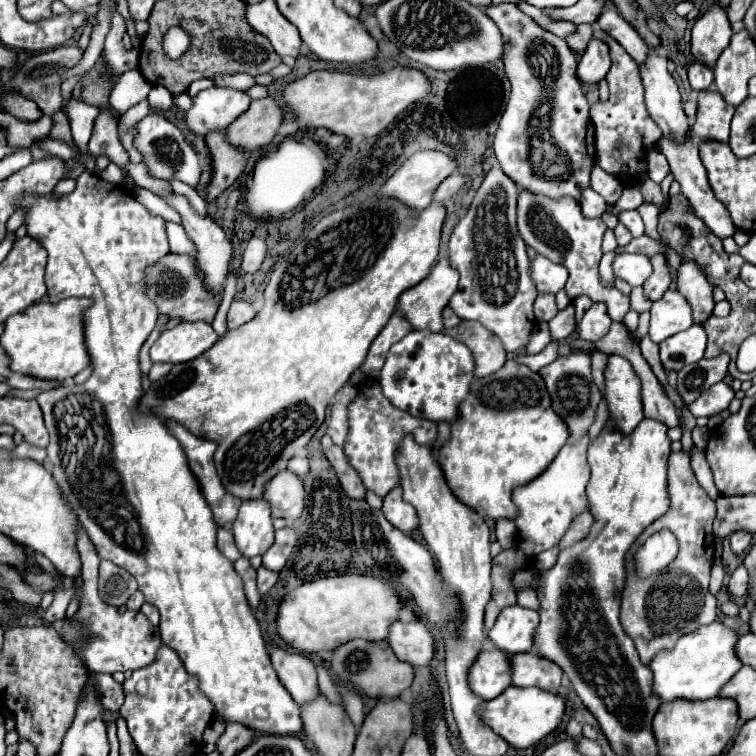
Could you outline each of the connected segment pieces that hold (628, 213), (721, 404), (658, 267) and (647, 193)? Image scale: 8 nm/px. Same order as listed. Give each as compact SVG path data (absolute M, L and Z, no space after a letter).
M622 210L618 214L618 220L630 230L630 234L634 238L638 238L638 236L644 234L644 222L642 222L642 218L640 218L640 214L636 210Z
M718 382L714 386L710 386L708 390L704 390L698 400L694 400L688 408L690 412L698 418L698 416L714 416L722 410L728 408L728 404L734 398L734 390L726 384L726 382Z
M660 254L652 256L650 262L654 270L652 270L652 276L642 284L642 288L648 300L658 300L670 288L670 270L668 270L666 258Z
M646 176L644 180L640 180L638 188L640 188L642 194L644 194L644 202L652 202L652 204L656 204L656 206L668 204L668 200L664 200L664 196L660 196L660 186L654 184L648 176Z

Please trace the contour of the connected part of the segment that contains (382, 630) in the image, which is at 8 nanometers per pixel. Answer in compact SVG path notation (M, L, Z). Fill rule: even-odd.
M340 574L312 580L286 594L278 612L278 634L302 654L332 652L354 638L386 640L390 624L398 620L402 600L378 576Z

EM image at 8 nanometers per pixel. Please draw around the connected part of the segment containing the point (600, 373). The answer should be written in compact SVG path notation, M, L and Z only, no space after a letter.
M594 350L594 352L590 352L590 358L592 358L592 376L594 376L594 382L602 390L602 384L604 384L604 368L606 368L608 354L604 354L600 350Z

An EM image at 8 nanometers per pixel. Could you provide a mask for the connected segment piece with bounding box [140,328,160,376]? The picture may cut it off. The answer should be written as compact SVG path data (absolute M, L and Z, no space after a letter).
M158 328L150 334L147 338L146 342L143 344L140 350L140 368L144 375L149 375L150 369L152 367L152 361L149 356L149 350L151 348L152 343L156 341L156 338L160 336L160 332L158 332Z

